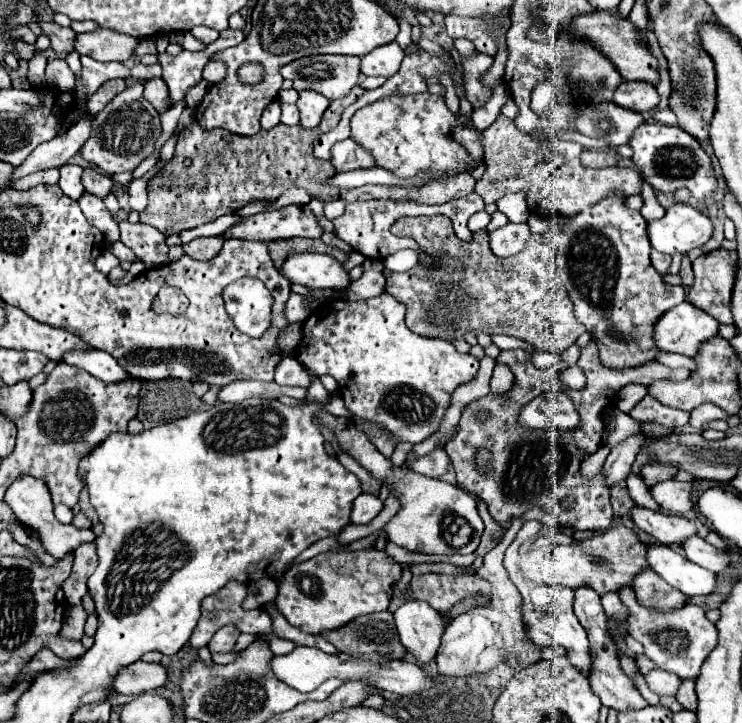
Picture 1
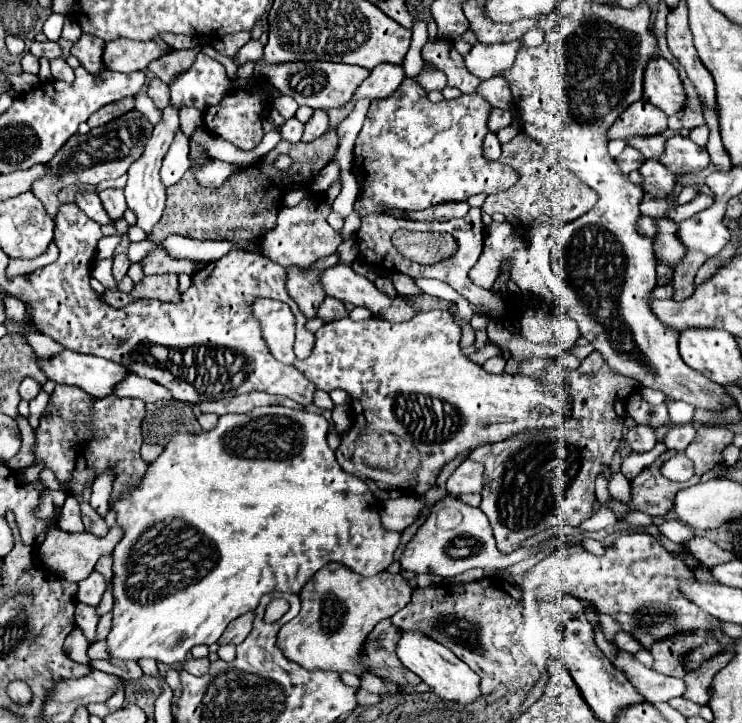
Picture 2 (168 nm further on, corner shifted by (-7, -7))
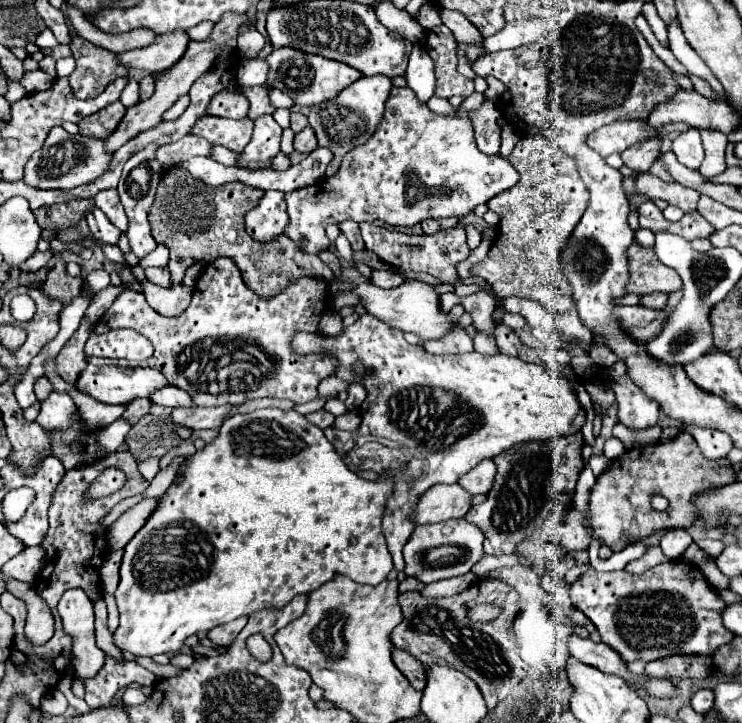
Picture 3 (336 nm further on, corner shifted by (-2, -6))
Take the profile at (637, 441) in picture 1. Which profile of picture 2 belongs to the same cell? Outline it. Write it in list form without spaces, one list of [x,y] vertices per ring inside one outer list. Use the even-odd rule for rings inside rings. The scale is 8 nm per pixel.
[[[635,426],[627,432],[627,446],[631,452],[649,452],[655,444],[655,430],[649,426]]]

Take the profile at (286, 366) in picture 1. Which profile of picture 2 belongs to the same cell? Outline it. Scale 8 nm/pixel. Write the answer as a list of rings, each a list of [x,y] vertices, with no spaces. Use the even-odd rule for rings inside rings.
[[[315,390],[313,404],[315,404],[317,408],[321,408],[321,410],[331,410],[331,408],[333,408],[333,402],[331,402],[329,394],[327,394],[327,392],[323,392],[323,390]]]

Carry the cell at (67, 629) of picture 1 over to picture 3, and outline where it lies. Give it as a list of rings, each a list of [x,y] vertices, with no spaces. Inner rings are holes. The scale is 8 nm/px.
[[[124,549],[120,551],[112,551],[104,563],[102,563],[102,569],[100,569],[100,577],[102,577],[102,585],[104,585],[104,593],[114,593],[116,587],[118,587],[118,581],[120,581],[120,563],[122,563],[122,557],[124,557]]]

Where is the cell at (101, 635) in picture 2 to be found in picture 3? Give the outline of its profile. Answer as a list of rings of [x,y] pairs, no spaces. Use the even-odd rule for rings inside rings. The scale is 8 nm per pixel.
[[[104,593],[104,601],[108,605],[108,627],[110,627],[110,631],[116,631],[116,627],[118,627],[118,607],[116,607],[114,595]]]

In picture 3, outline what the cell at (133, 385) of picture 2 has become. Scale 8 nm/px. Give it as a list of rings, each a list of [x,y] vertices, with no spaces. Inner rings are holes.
[[[164,387],[160,391],[156,391],[150,397],[152,403],[164,405],[164,407],[194,407],[194,401],[190,399],[190,395],[178,387]]]

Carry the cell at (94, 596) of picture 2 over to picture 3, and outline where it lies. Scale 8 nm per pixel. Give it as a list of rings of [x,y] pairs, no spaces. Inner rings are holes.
[[[102,597],[94,603],[94,611],[96,611],[96,643],[98,643],[98,647],[102,651],[106,651],[106,655],[110,655],[118,661],[126,661],[122,649],[114,643],[114,635],[108,631],[108,625],[106,625],[108,613],[106,613],[106,605],[104,605]]]

